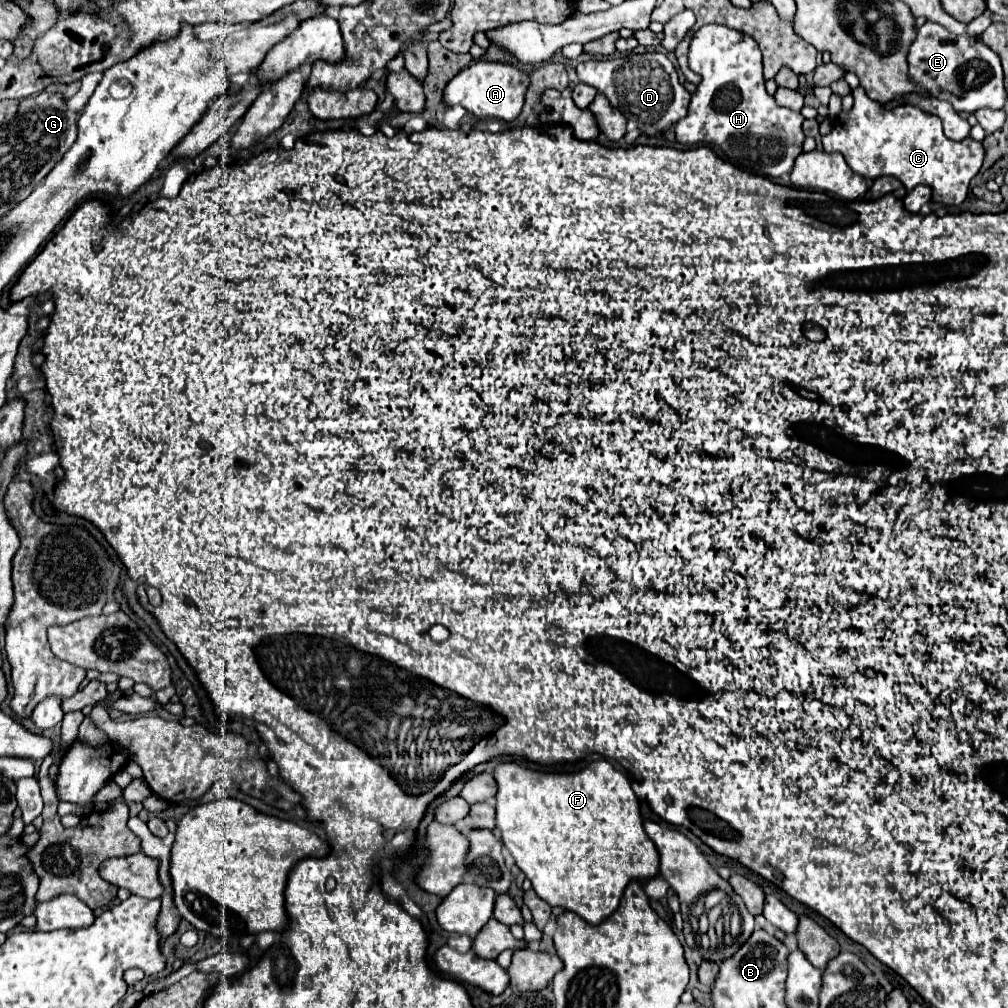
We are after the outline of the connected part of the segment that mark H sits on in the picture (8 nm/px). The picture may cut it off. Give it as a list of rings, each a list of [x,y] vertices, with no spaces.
[[[706,24],[700,30],[696,30],[692,36],[688,62],[690,68],[702,76],[702,82],[692,94],[688,116],[676,122],[676,140],[680,144],[690,144],[690,146],[710,144],[714,150],[720,152],[722,158],[726,158],[728,162],[732,162],[734,166],[746,172],[754,172],[770,178],[778,178],[790,172],[796,156],[802,152],[802,142],[804,142],[802,122],[806,118],[800,112],[778,106],[774,96],[766,92],[764,76],[762,76],[762,52],[756,40],[728,26]]]

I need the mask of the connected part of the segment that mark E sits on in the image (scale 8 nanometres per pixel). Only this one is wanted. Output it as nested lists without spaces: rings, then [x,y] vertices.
[[[926,22],[910,46],[908,64],[914,82],[924,86],[934,98],[950,102],[958,112],[976,112],[982,106],[1002,108],[1006,102],[1000,58],[976,36],[956,36],[940,24]]]

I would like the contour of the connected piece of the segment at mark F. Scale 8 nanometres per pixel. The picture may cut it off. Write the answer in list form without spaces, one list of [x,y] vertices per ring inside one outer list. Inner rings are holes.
[[[608,760],[590,762],[574,774],[528,770],[516,762],[506,762],[494,770],[494,778],[498,782],[496,828],[502,832],[502,842],[514,856],[516,866],[530,878],[536,894],[550,906],[568,908],[588,924],[600,924],[618,908],[630,882],[646,882],[658,876],[660,856],[644,832],[640,804],[630,778],[618,772]]]

